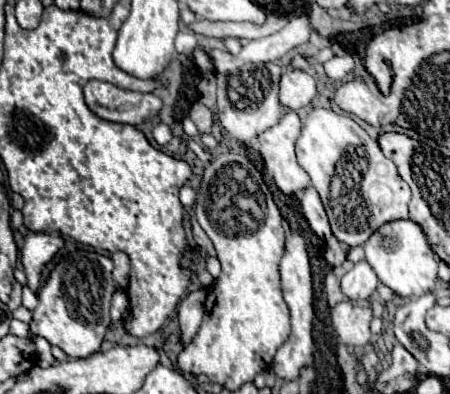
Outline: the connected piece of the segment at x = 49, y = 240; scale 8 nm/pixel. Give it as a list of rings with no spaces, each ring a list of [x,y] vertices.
[[[27,232],[25,244],[21,248],[21,260],[27,274],[27,284],[33,294],[39,290],[39,278],[41,268],[51,262],[51,258],[57,254],[57,250],[63,248],[63,240],[59,236],[43,234],[43,232]]]

